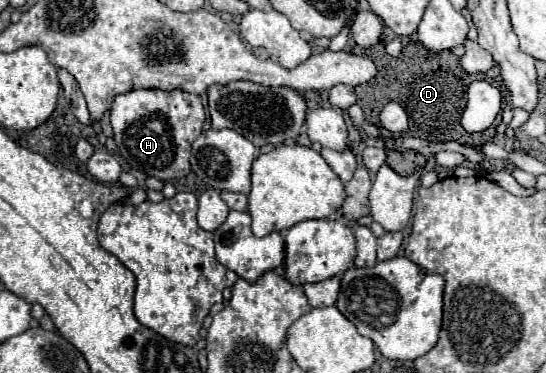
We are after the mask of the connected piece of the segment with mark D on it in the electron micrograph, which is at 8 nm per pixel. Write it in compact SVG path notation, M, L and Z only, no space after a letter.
M379 43L371 47L367 53L359 45L353 49L355 55L367 55L377 63L377 79L355 87L357 105L365 111L367 121L379 123L381 107L389 101L401 103L409 109L409 135L421 137L427 141L459 141L469 147L479 147L495 135L495 129L487 129L485 133L471 135L461 127L461 113L465 109L465 91L471 81L483 79L483 75L469 75L461 69L459 57L451 55L451 51L431 53L421 43L407 43L403 55L399 59L387 55L385 47Z

